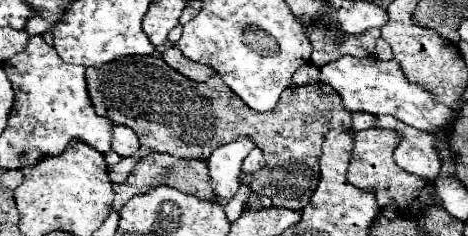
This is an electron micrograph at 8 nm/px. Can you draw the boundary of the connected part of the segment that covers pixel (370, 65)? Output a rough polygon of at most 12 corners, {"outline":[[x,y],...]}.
{"outline":[[346,56],[348,112],[390,114],[424,132],[452,110],[396,60]]}

